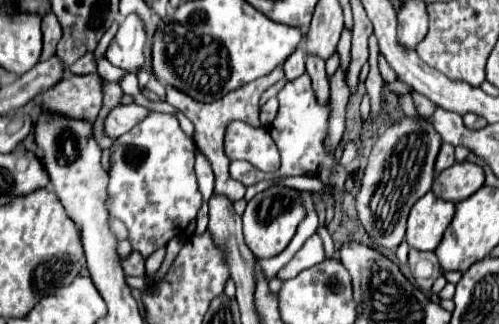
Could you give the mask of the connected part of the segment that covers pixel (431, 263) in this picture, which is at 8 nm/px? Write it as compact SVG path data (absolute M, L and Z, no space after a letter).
M419 249L409 251L409 269L415 277L415 283L419 289L429 293L433 281L441 275L441 265L437 261L435 253L421 253Z

